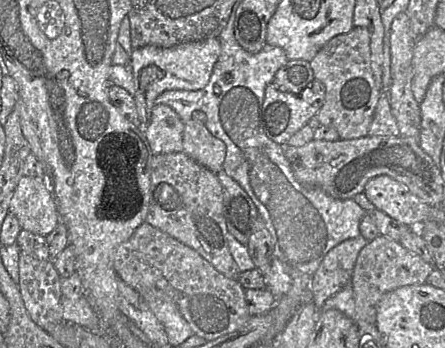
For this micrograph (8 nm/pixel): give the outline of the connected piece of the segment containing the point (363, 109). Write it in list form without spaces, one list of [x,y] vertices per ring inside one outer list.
[[[355,27],[329,40],[310,61],[315,80],[325,86],[326,92],[323,106],[308,125],[332,127],[337,130],[339,140],[368,136],[381,95],[371,67],[370,43],[370,28]]]

